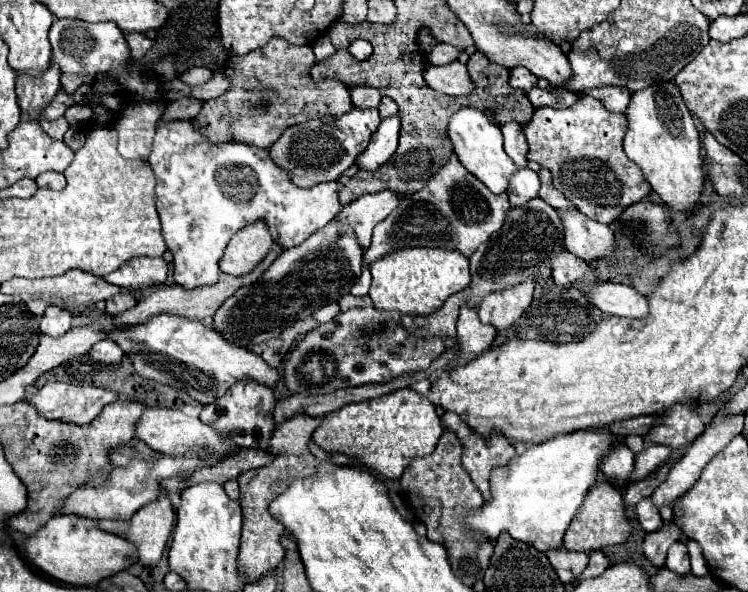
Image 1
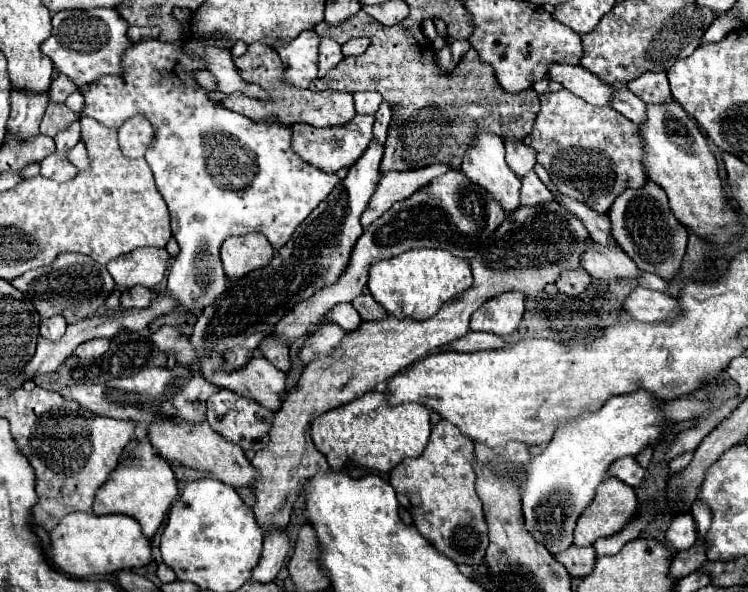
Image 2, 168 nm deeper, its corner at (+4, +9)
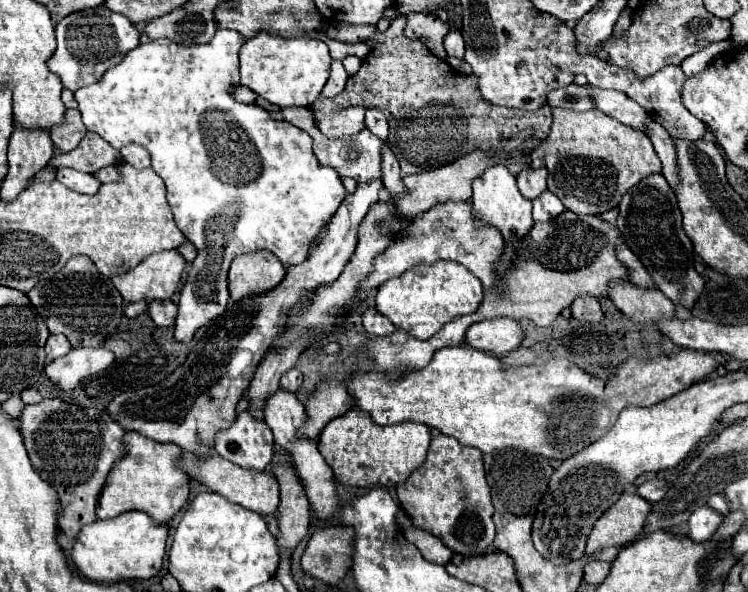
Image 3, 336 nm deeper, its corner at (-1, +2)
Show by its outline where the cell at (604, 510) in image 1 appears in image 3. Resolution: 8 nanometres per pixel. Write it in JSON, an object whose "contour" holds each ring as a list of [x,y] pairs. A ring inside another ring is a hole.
{"contour":[[[622,494],[618,502],[598,518],[588,540],[586,554],[594,554],[608,546],[626,546],[636,540],[638,530],[642,530],[650,504],[638,494]]]}

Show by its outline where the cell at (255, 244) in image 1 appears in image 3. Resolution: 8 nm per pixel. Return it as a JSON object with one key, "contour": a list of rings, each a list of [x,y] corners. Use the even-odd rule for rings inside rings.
{"contour":[[[266,250],[252,254],[240,254],[232,260],[228,272],[228,290],[232,300],[240,300],[250,294],[260,294],[278,286],[284,278],[286,268],[282,262]]]}

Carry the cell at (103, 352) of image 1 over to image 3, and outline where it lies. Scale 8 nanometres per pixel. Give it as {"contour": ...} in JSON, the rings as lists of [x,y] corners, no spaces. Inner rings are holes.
{"contour":[[[74,348],[70,354],[46,366],[48,378],[62,390],[72,390],[82,378],[106,370],[114,362],[114,354],[106,348]]]}

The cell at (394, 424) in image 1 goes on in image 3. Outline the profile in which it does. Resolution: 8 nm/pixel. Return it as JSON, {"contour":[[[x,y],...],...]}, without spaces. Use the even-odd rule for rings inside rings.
{"contour":[[[358,408],[334,418],[318,438],[318,450],[334,472],[334,478],[346,486],[396,486],[406,480],[412,470],[422,466],[430,446],[430,428],[420,422],[400,422],[380,426],[370,414]]]}

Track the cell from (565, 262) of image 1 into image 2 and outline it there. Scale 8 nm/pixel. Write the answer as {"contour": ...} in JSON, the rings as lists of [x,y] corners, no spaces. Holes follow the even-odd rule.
{"contour":[[[575,269],[575,271],[565,271],[561,273],[561,277],[557,279],[557,289],[567,295],[567,297],[577,297],[581,295],[589,285],[591,285],[591,277],[585,269]]]}

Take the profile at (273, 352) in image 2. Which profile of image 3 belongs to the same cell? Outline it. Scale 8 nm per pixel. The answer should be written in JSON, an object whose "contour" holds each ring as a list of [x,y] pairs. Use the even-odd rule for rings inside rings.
{"contour":[[[290,368],[288,372],[282,374],[282,380],[280,380],[280,386],[284,390],[290,390],[290,392],[296,392],[302,384],[302,374],[296,370],[296,368]]]}

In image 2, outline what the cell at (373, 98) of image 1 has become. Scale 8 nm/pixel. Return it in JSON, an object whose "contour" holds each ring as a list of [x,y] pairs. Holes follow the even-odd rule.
{"contour":[[[363,91],[363,93],[355,93],[355,107],[357,107],[357,113],[361,115],[373,115],[377,113],[383,97],[375,91]]]}

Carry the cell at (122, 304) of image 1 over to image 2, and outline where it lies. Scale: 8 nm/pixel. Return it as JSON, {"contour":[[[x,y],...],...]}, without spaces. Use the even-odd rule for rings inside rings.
{"contour":[[[133,287],[133,289],[123,291],[121,305],[123,305],[123,309],[133,309],[133,307],[135,309],[145,309],[153,301],[153,295],[155,293],[147,287]]]}

